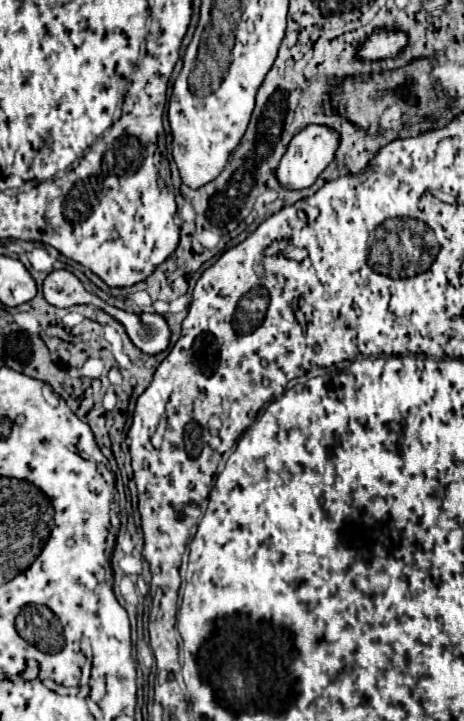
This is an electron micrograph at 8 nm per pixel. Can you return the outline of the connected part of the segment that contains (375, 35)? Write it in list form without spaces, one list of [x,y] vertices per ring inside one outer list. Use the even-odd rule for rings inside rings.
[[[378,28],[374,30],[358,48],[356,60],[376,62],[386,58],[396,58],[408,46],[408,34],[398,28]]]

